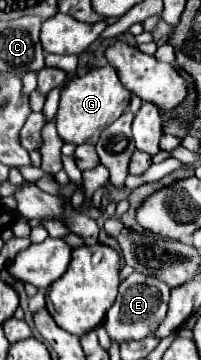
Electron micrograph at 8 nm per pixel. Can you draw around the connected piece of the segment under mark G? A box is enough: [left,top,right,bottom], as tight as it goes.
[56,65,132,143]

